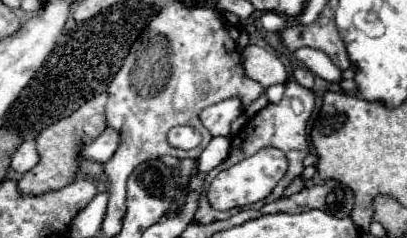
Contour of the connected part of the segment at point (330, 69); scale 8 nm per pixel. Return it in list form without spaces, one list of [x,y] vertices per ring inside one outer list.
[[[302,47],[296,53],[296,59],[300,59],[314,75],[326,79],[326,81],[340,81],[340,69],[334,67],[334,63],[328,59],[326,53],[318,51],[318,49],[310,49],[310,47]]]

